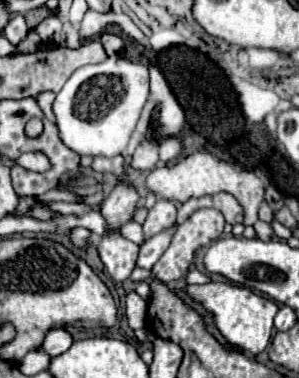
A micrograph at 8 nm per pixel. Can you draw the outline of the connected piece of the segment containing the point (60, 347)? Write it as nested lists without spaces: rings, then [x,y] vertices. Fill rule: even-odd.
[[[54,328],[44,336],[44,342],[40,344],[40,350],[54,358],[54,356],[66,352],[70,346],[72,346],[70,334],[64,328]]]

